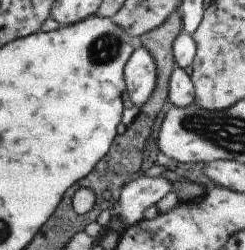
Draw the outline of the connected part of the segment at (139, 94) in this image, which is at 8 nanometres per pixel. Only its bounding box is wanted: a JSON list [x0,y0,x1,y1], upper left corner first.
[123,46,156,107]

